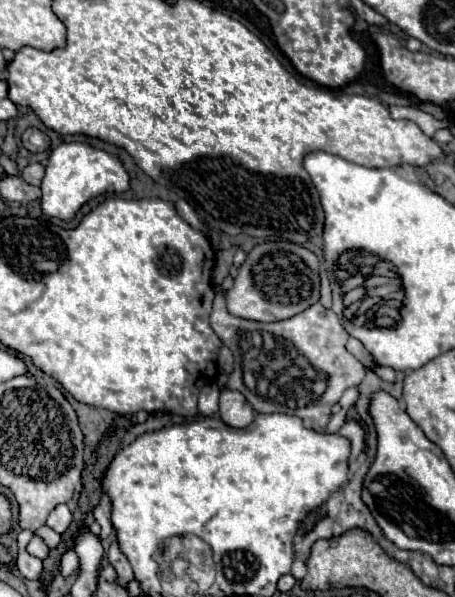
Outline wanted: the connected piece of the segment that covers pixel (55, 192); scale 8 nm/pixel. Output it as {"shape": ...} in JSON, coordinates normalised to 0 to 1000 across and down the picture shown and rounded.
{"shape":[[[180,238],[163,241],[132,241],[127,248],[114,251],[101,291],[92,302],[92,332],[88,332],[88,348],[92,358],[105,365],[132,365],[141,372],[163,369],[167,355],[207,328],[229,325],[229,322],[277,322],[281,318],[281,291],[268,278],[268,271],[215,248],[189,245]]]}

